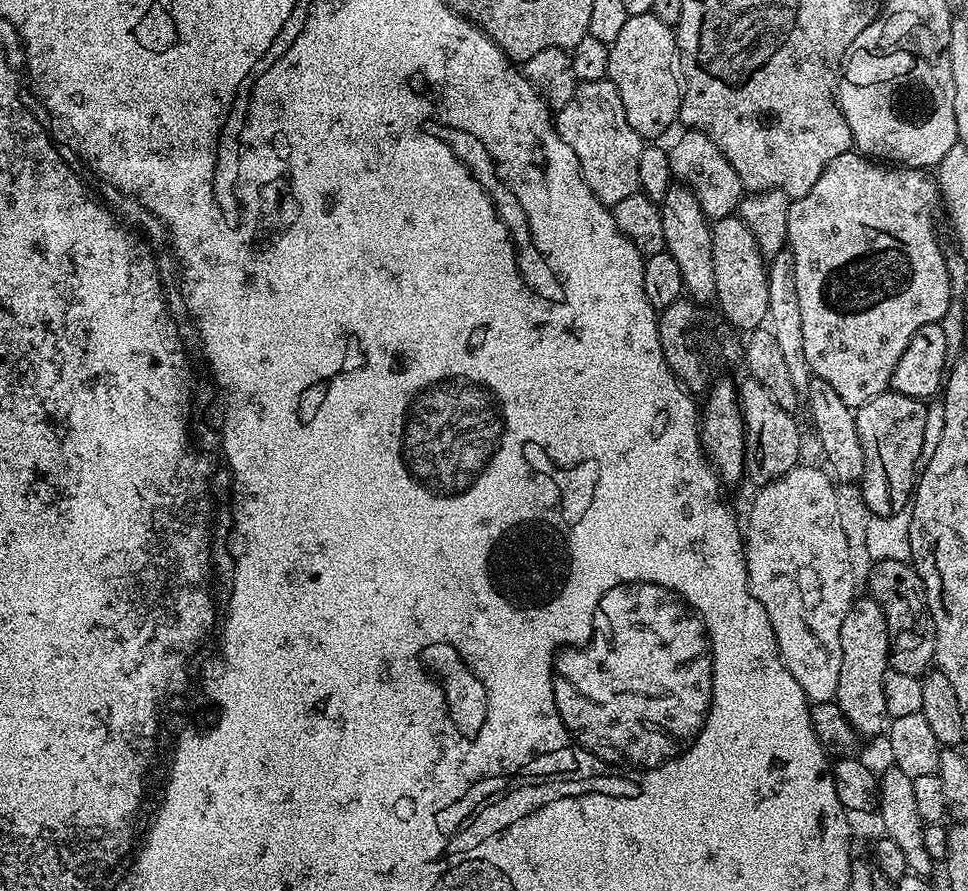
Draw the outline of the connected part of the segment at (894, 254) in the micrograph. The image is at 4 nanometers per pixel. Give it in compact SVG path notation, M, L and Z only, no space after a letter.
M855 150L846 154L838 154L834 162L826 166L822 178L810 186L805 196L795 197L790 203L790 222L788 223L787 251L794 258L794 282L798 282L798 302L802 309L802 346L806 349L806 362L812 376L822 378L834 386L838 398L846 402L853 410L870 402L878 394L889 391L894 366L898 366L898 358L910 346L910 338L918 334L918 330L927 324L938 324L952 304L951 280L947 272L945 249L940 249L940 240L936 237L936 220L932 217L932 207L938 204L938 184L927 171L919 168L889 166L877 162Z

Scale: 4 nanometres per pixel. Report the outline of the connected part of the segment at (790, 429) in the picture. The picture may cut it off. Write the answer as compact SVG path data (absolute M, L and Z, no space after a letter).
M751 378L739 381L738 395L740 397L740 408L744 412L744 466L747 479L752 479L756 486L763 486L776 480L782 474L786 474L797 464L801 463L800 456L800 428L796 425L796 416L793 413L782 410L778 402L762 386L762 382Z

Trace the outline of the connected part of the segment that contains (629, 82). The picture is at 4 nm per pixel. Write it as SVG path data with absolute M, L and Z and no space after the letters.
M653 12L630 16L626 26L618 38L609 47L609 66L607 79L618 86L618 98L622 98L622 106L626 110L626 122L642 138L660 136L673 123L677 123L680 115L680 98L682 95L682 73L680 71L680 49L676 46L676 34L673 25L662 22L662 18Z

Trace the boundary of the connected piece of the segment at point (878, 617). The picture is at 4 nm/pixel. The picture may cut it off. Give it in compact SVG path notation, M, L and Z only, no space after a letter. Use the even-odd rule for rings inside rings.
M871 595L852 601L840 631L842 638L842 674L838 674L838 690L834 703L840 707L850 726L861 737L876 736L885 731L889 719L884 694L884 675L890 671L888 650L890 633L882 606Z

